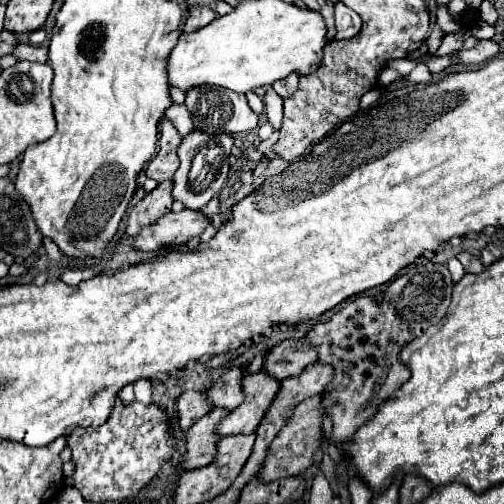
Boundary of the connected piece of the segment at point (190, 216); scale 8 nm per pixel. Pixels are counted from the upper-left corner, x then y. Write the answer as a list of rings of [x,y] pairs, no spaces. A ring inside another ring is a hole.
[[[172,211],[142,227],[142,231],[134,237],[132,245],[140,251],[156,251],[158,247],[184,245],[190,237],[198,237],[208,225],[212,225],[210,219],[200,211]]]

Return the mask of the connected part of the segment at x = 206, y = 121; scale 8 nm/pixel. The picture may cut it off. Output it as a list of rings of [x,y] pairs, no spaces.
[[[192,87],[186,93],[186,107],[192,113],[194,127],[206,133],[244,133],[258,127],[258,115],[250,109],[246,95],[234,93],[230,89],[216,87]]]

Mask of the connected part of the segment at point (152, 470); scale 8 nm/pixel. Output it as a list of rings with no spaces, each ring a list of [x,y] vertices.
[[[120,399],[102,427],[76,427],[68,437],[68,445],[72,447],[72,461],[76,463],[74,487],[84,499],[94,503],[134,497],[160,475],[162,465],[170,463],[176,451],[176,441],[170,435],[170,417],[160,403],[142,405],[134,401],[124,407]]]

